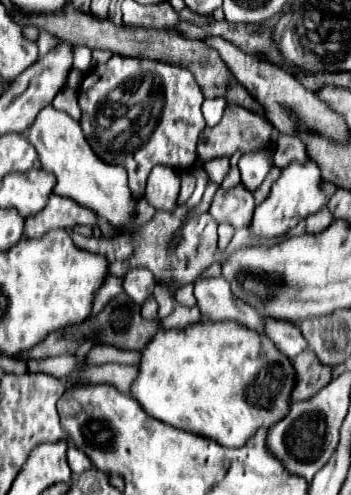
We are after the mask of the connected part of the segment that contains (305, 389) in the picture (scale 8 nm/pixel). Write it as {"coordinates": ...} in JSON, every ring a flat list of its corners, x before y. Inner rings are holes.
{"coordinates":[[310,348,292,360,296,372,296,386,290,394,290,402,302,402,312,398,318,390,322,390,332,380,332,368,322,368,318,358]]}

